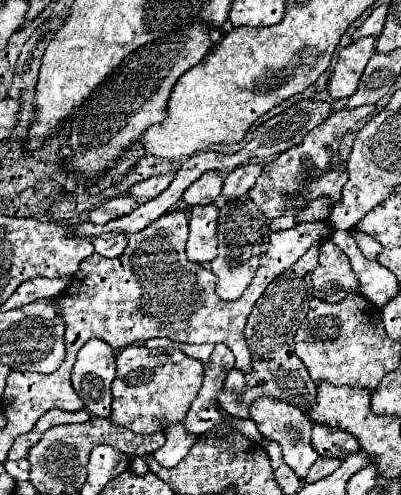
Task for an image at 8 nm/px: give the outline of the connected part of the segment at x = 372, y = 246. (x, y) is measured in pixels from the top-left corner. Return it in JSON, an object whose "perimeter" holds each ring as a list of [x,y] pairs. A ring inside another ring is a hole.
{"perimeter":[[[351,229],[351,237],[357,241],[359,249],[365,253],[365,257],[369,259],[377,259],[377,253],[381,251],[381,245],[377,241],[373,241],[373,237],[357,231],[357,229]]]}

